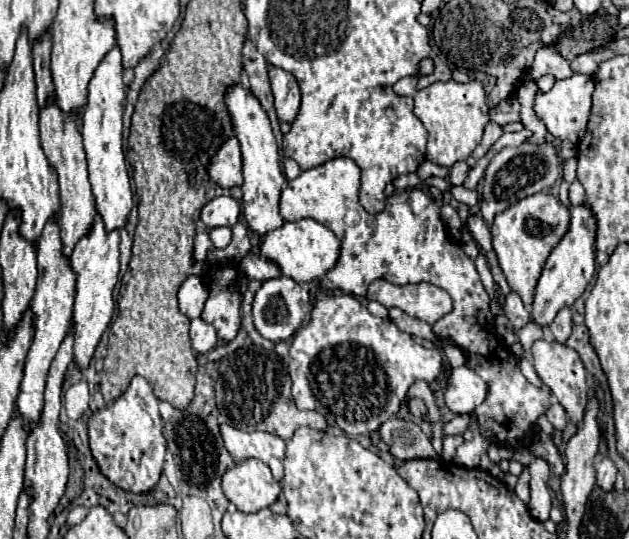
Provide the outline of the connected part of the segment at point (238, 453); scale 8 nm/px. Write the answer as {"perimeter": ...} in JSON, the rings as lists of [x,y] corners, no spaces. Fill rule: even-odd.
{"perimeter":[[[228,423],[220,425],[220,435],[224,439],[226,449],[234,459],[246,459],[246,457],[256,457],[262,463],[266,463],[274,475],[276,481],[282,479],[282,459],[284,459],[284,449],[286,443],[272,433],[264,431],[254,431],[246,433],[240,431]]]}

